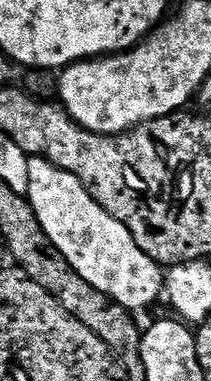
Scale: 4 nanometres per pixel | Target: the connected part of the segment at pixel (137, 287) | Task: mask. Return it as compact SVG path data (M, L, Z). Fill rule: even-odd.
M42 156L30 157L26 197L37 214L37 222L41 222L41 230L45 230L49 242L63 255L65 262L114 304L139 314L142 308L164 295L165 272L161 265L137 246L127 227L110 216L73 174L53 166Z

